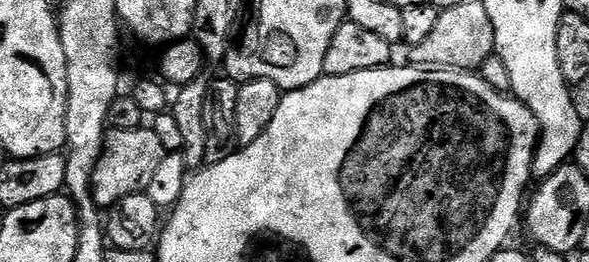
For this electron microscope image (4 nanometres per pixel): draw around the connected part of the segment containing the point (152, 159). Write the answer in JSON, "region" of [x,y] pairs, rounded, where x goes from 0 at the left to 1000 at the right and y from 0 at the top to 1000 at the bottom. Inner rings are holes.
{"region":[[[244,485],[226,500],[188,492],[182,534],[175,542],[175,573],[165,607],[165,637],[154,687],[154,744],[163,782],[194,790],[205,760],[248,725],[253,683],[267,641],[267,622],[273,622],[277,592],[273,534],[260,489]]]}

